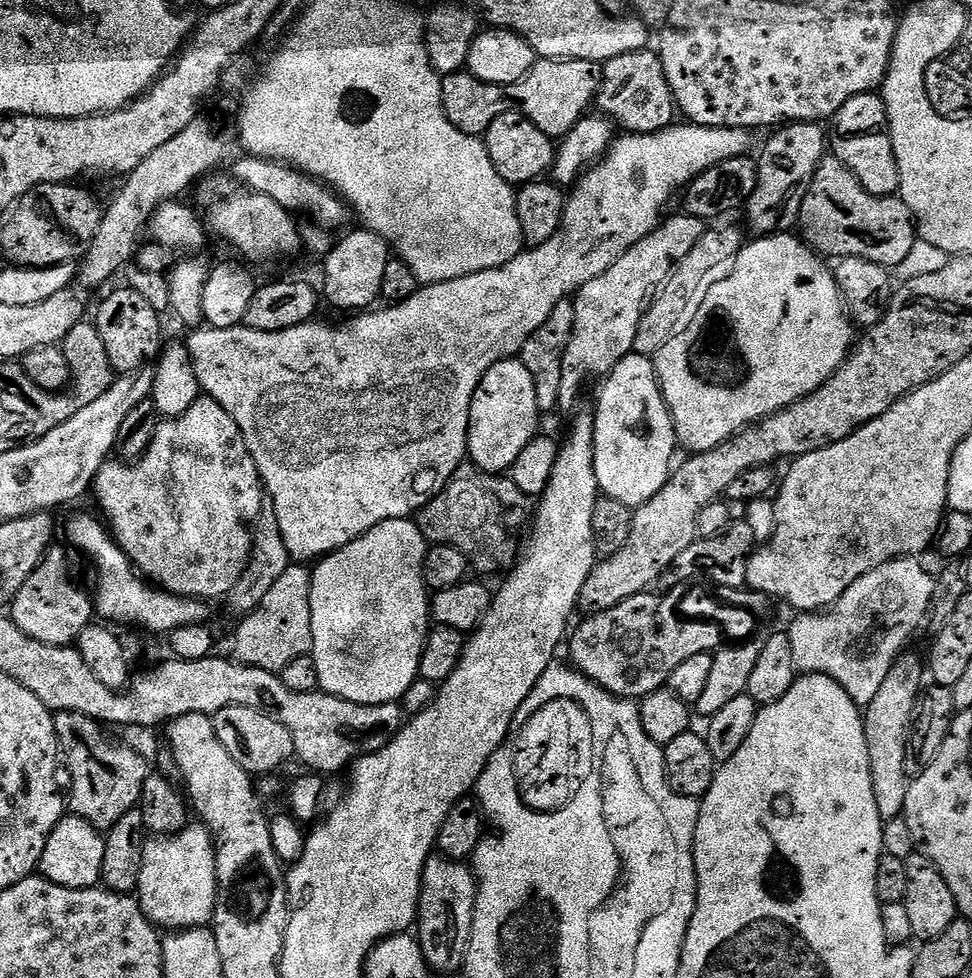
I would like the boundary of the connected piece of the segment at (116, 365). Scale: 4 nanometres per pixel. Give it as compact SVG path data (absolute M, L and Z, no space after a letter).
M116 288L100 304L94 323L98 334L102 334L102 342L106 346L106 358L110 358L113 373L138 372L149 362L155 361L162 351L160 340L160 316L156 308L136 288Z

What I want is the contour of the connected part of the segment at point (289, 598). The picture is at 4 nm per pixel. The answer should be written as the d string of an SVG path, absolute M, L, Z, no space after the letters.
M290 564L274 582L259 606L245 617L234 636L233 659L279 673L294 658L307 655L312 648L312 612L309 610L311 571L300 564Z

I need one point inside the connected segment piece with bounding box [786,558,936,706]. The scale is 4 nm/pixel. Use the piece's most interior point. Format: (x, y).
(855, 642)

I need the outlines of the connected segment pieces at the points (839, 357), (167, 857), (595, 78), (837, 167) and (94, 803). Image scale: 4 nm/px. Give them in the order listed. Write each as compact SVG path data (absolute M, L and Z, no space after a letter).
M796 234L766 236L763 237L762 242L756 238L749 239L746 250L740 253L737 268L725 278L724 283L718 285L716 291L708 295L708 300L702 304L700 315L694 318L694 322L690 326L686 326L686 330L682 334L678 334L678 338L670 338L670 342L666 342L666 346L662 346L662 350L656 352L654 357L656 376L660 379L660 388L664 391L664 400L668 403L668 412L672 416L672 425L681 449L689 448L687 451L692 454L714 450L714 446L738 435L748 425L756 423L757 420L764 420L767 416L772 416L775 412L780 412L794 402L817 392L844 365L848 353L854 347L854 335L852 336L854 324L846 311L844 297L840 295L840 287L836 285L835 271L829 265L827 268L823 262L825 263Z
M192 822L171 834L156 834L145 839L134 895L140 901L144 917L157 929L183 930L211 925L216 909L216 845L211 832L203 824Z
M540 58L518 83L503 86L487 84L471 72L461 70L443 77L442 106L450 122L471 136L483 137L498 114L515 110L530 117L547 136L563 138L593 107L603 77L603 67L595 60Z
M834 154L825 156L814 174L814 182L802 202L798 228L803 239L817 253L823 254L825 257L857 256L866 258L870 262L883 264L889 270L895 269L906 258L918 239L916 221L913 220L912 211L906 207L904 201L896 196L870 194L862 186L860 179Z
M57 712L54 716L54 730L56 731L56 743L62 753L62 764L68 767L68 776L72 779L72 789L67 789L66 804L71 815L86 818L95 828L107 830L122 818L130 809L137 807L142 794L142 786L150 775L148 764L132 748L124 744L111 744L105 729L99 720L92 720L89 716L83 716L77 712Z

